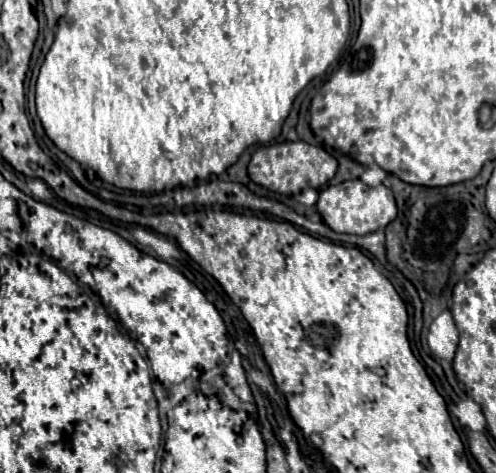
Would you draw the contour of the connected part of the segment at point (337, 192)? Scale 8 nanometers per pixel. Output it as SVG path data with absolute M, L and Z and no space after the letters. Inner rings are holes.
M347 180L337 186L325 186L319 192L317 200L317 212L325 220L325 224L335 230L335 232L345 232L345 234L369 234L375 230L385 228L395 216L397 216L397 206L393 192L389 188L381 186L367 186L361 180Z

